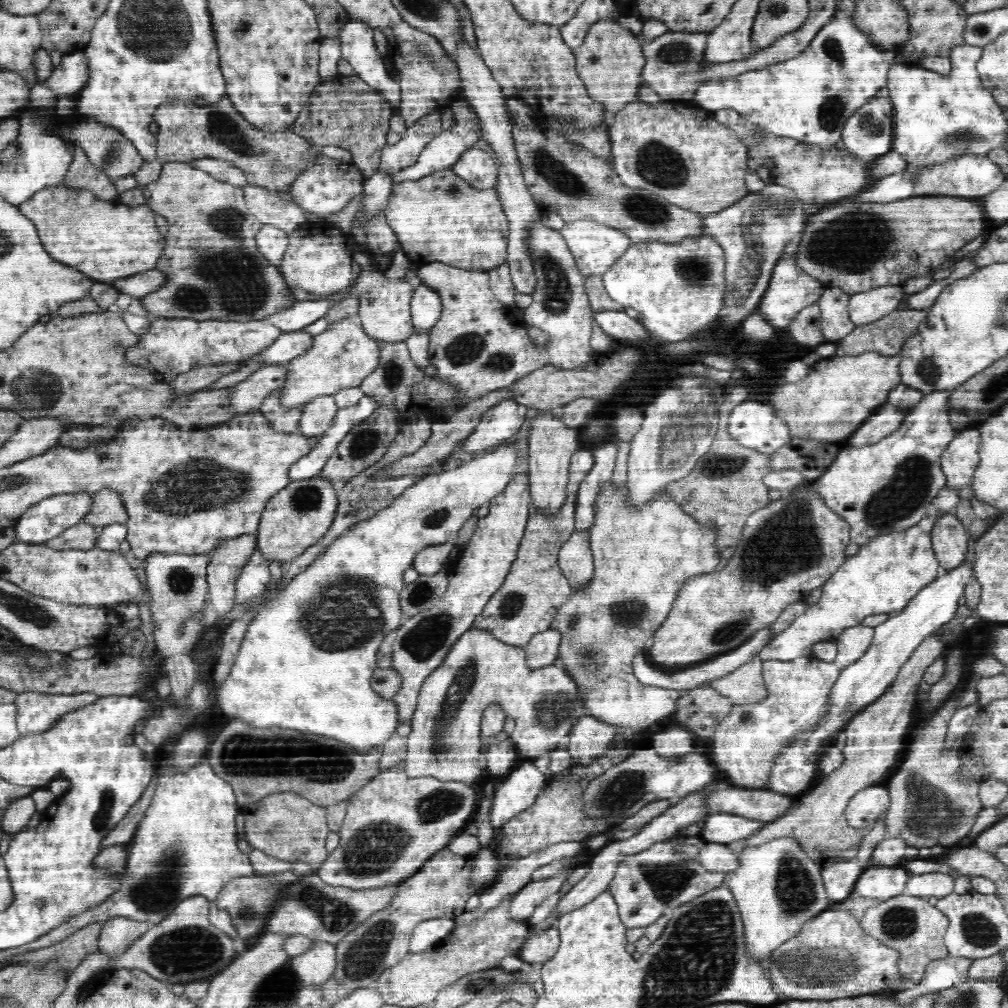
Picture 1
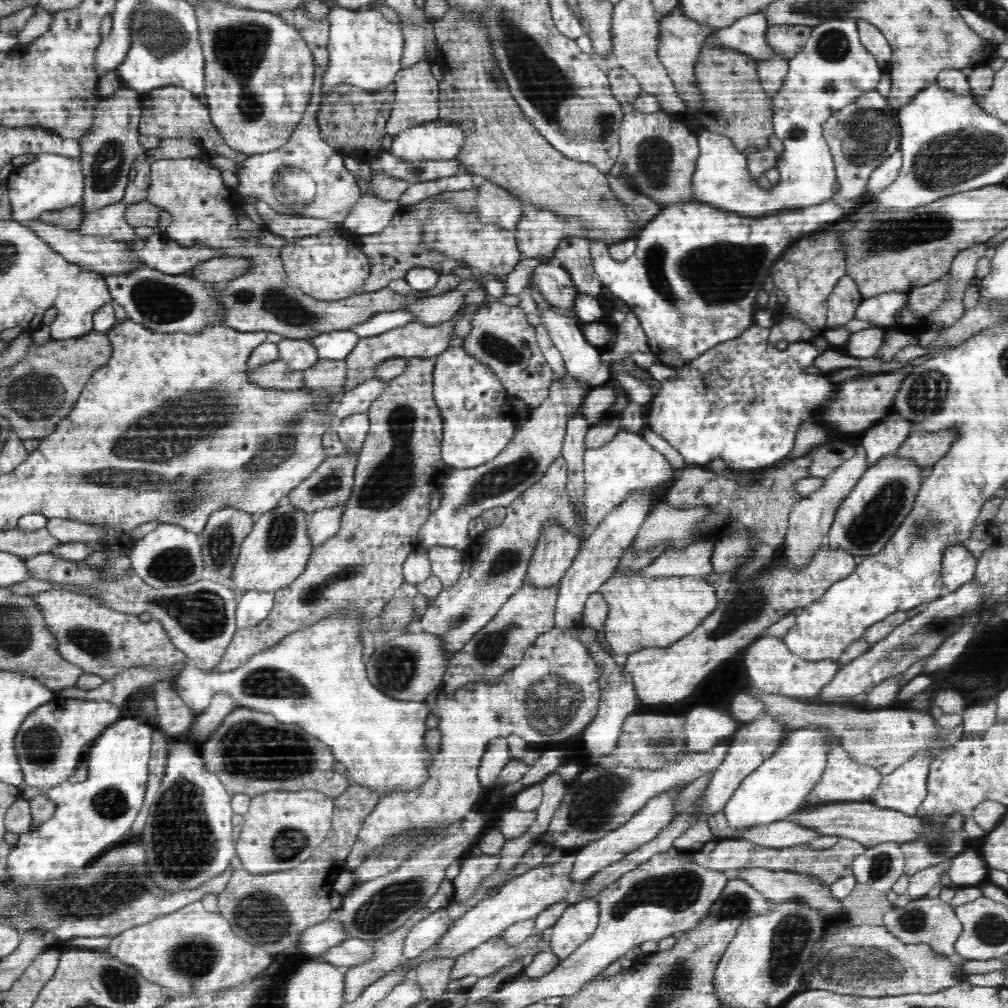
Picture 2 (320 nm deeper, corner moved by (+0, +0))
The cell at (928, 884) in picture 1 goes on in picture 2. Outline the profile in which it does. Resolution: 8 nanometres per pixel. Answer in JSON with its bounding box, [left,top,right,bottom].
[948,852,989,886]

